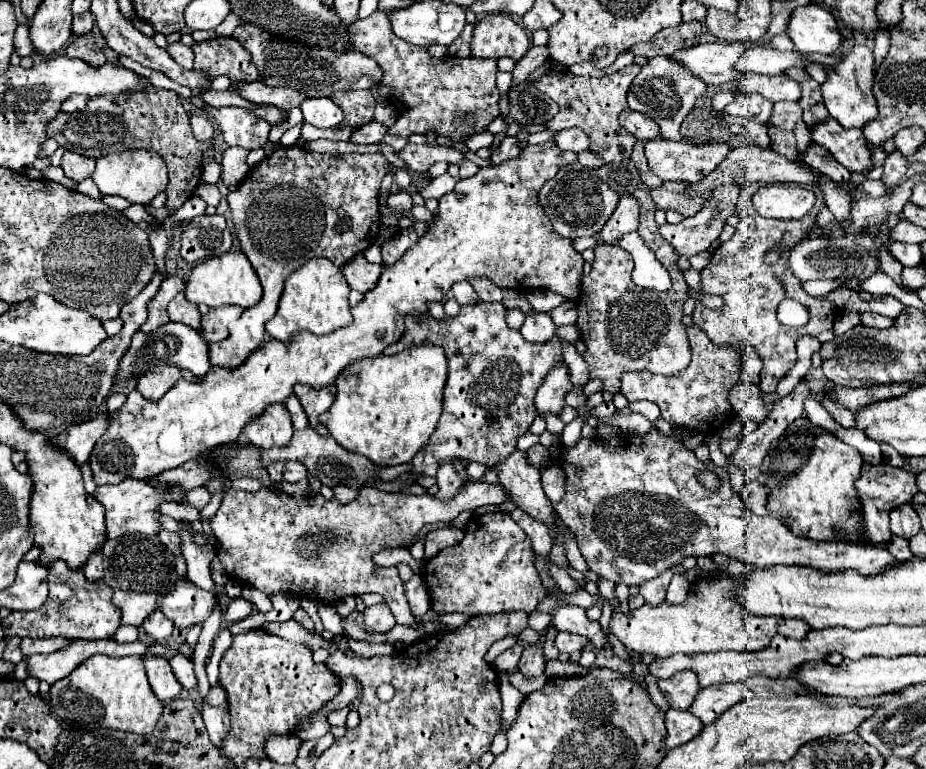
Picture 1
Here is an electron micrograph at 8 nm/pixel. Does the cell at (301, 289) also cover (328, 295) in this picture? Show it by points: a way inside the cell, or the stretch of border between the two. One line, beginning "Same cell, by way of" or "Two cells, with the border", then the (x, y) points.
Same cell, by way of (317, 293)

